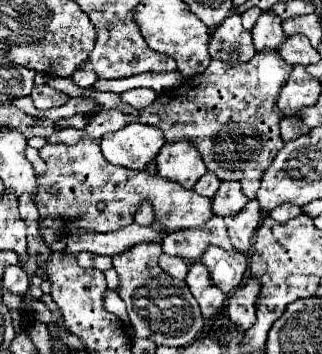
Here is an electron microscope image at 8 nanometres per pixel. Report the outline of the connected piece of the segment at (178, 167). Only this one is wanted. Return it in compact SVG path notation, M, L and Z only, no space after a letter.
M188 141L166 143L156 157L156 167L160 177L176 181L186 189L194 189L196 181L206 173L200 153Z

